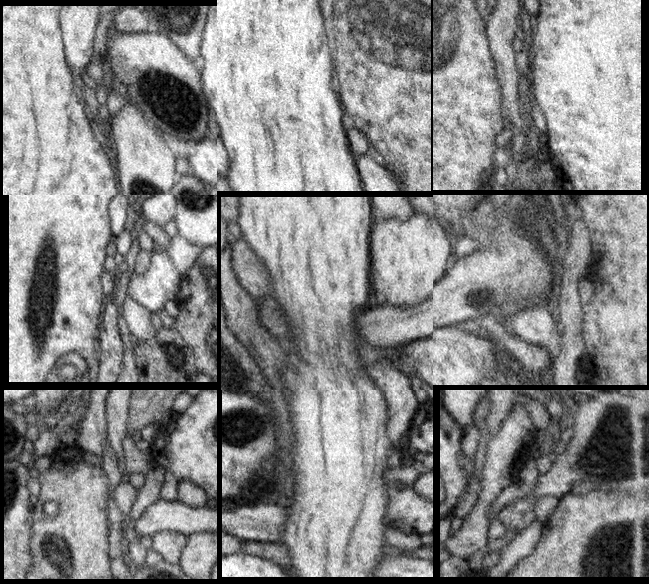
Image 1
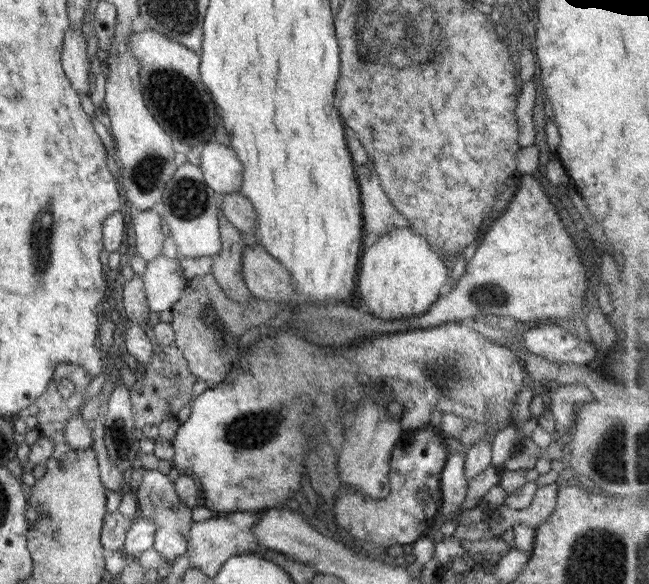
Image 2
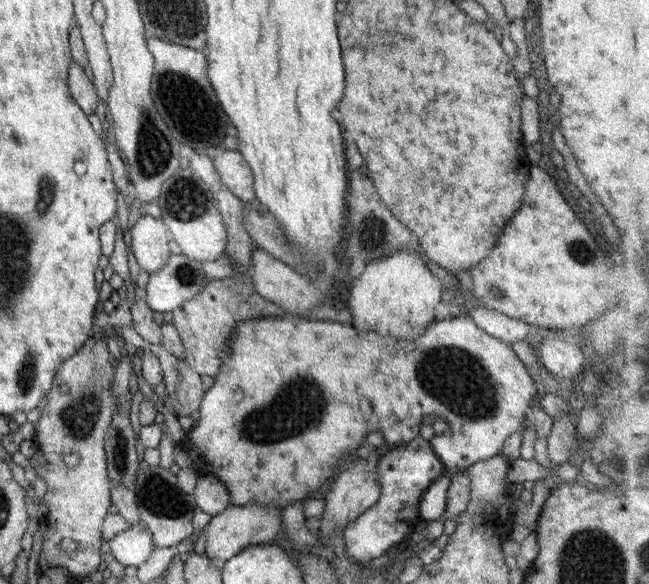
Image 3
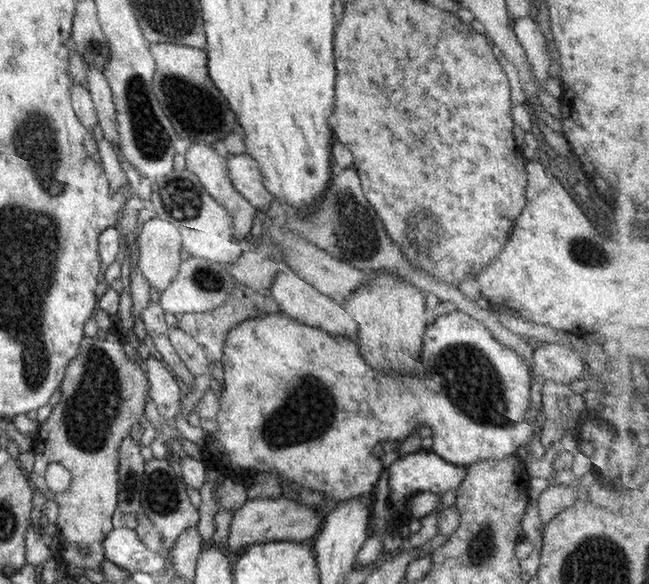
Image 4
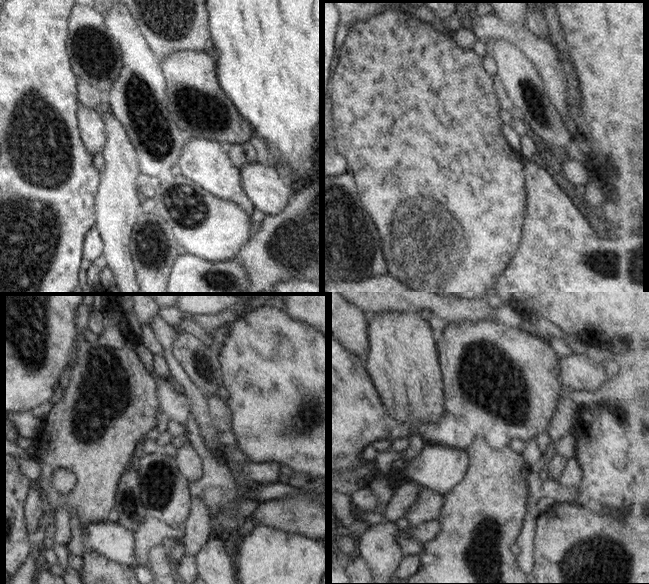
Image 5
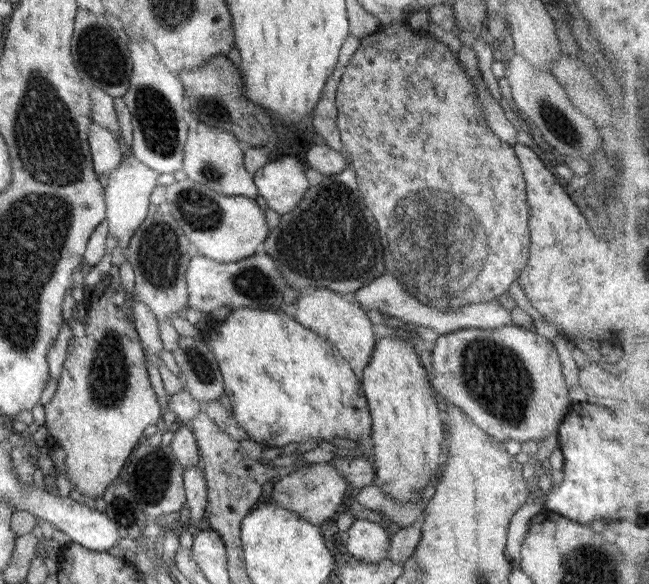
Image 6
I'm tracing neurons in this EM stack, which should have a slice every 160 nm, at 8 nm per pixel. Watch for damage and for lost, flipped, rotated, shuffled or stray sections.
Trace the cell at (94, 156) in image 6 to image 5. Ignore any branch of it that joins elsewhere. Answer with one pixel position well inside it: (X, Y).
(91, 128)

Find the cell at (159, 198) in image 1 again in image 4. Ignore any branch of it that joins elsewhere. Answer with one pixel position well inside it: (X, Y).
(159, 241)

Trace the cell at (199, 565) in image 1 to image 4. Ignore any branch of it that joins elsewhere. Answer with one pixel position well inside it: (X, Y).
(258, 521)

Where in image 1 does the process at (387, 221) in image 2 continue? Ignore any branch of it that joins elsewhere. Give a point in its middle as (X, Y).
(387, 201)

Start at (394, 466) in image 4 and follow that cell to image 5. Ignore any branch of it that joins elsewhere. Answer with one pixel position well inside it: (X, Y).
(439, 467)

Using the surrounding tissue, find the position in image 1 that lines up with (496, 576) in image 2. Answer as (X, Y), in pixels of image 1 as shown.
(503, 568)

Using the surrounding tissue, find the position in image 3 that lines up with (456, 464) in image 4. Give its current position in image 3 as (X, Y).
(449, 461)

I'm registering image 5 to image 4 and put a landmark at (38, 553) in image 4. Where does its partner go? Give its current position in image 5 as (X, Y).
(36, 554)

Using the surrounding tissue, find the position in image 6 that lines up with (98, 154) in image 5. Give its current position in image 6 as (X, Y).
(104, 154)

